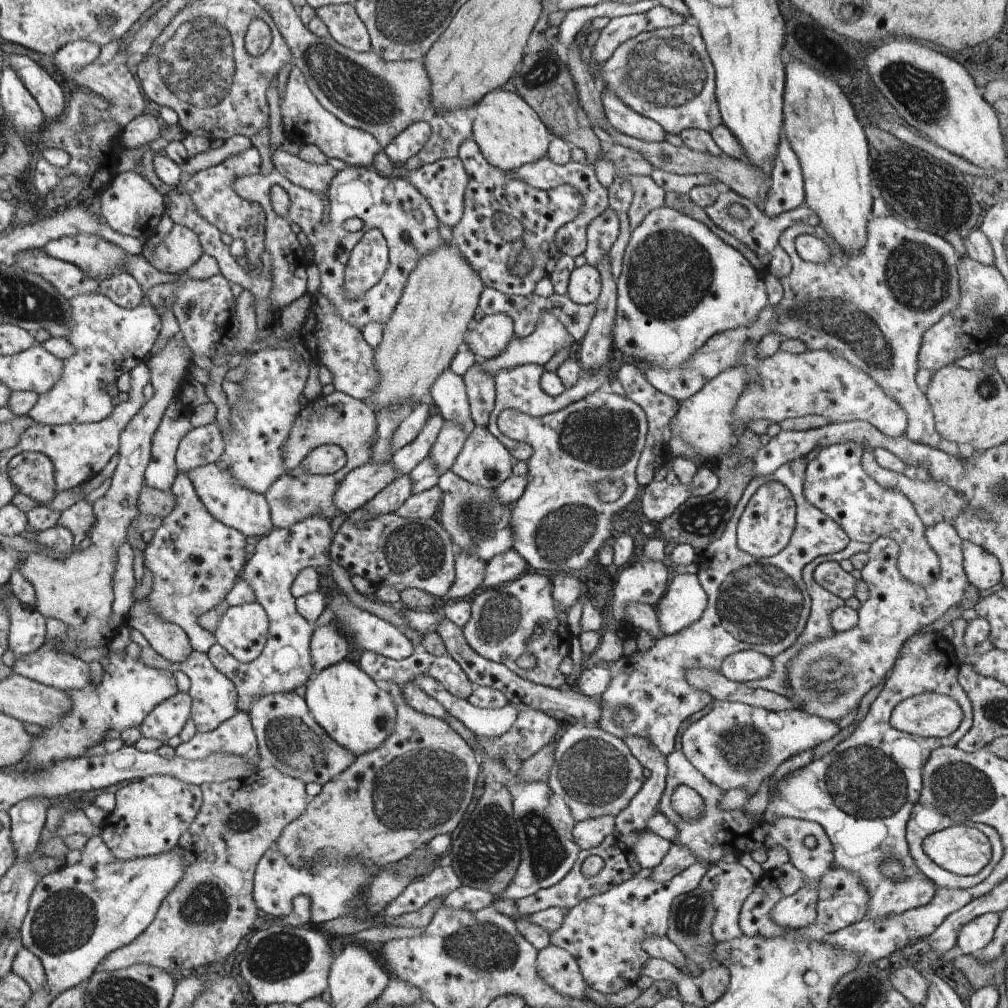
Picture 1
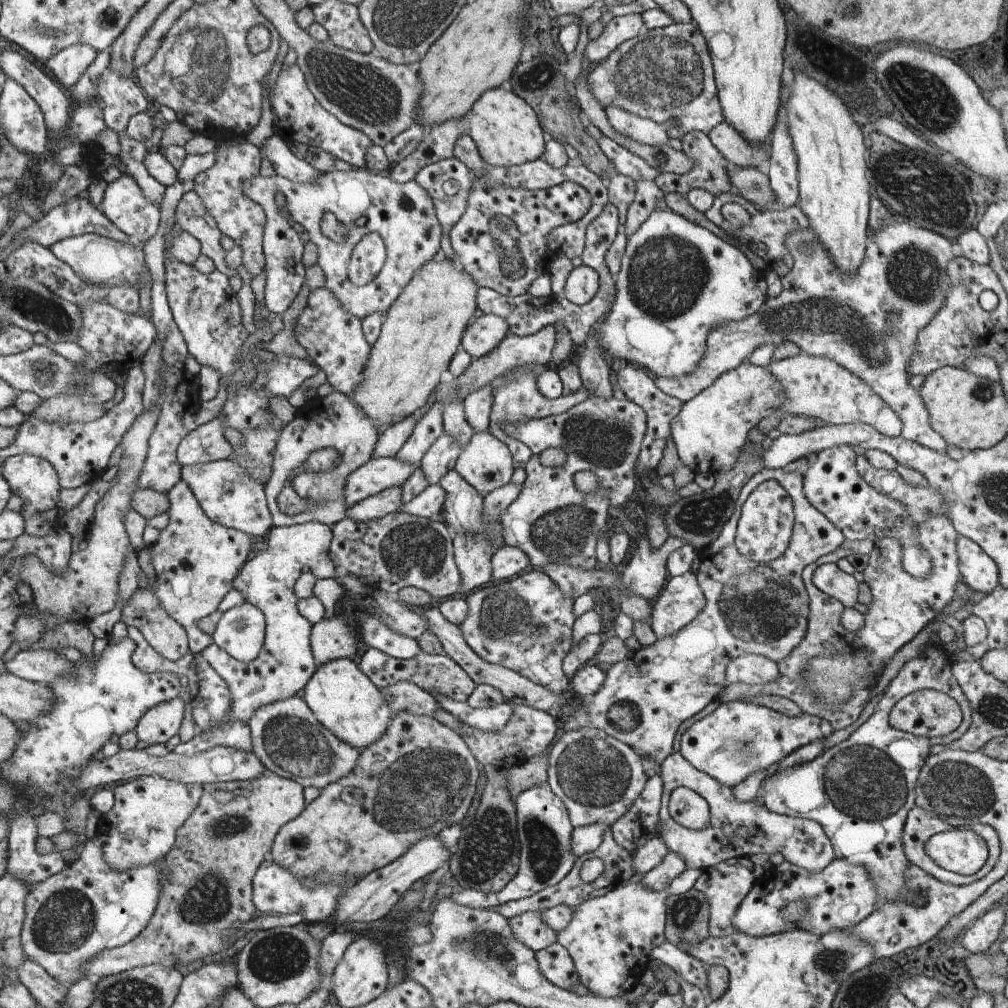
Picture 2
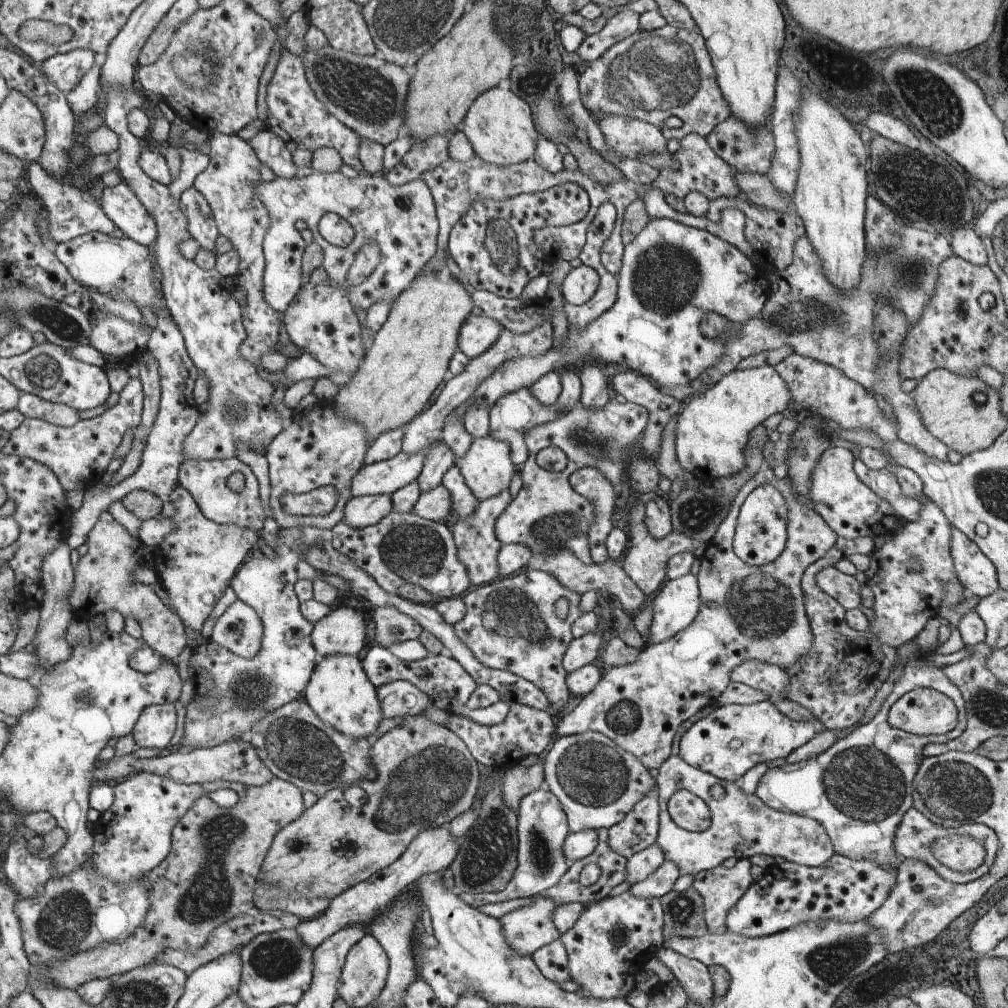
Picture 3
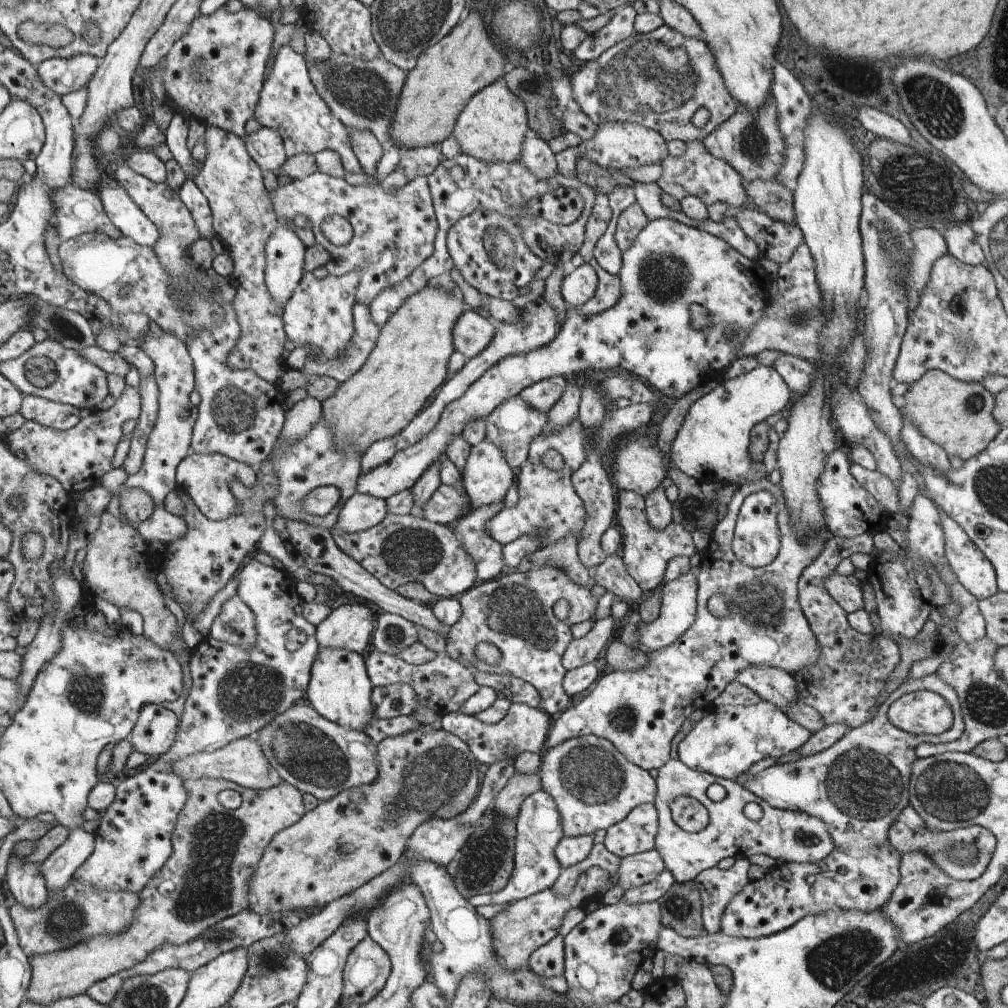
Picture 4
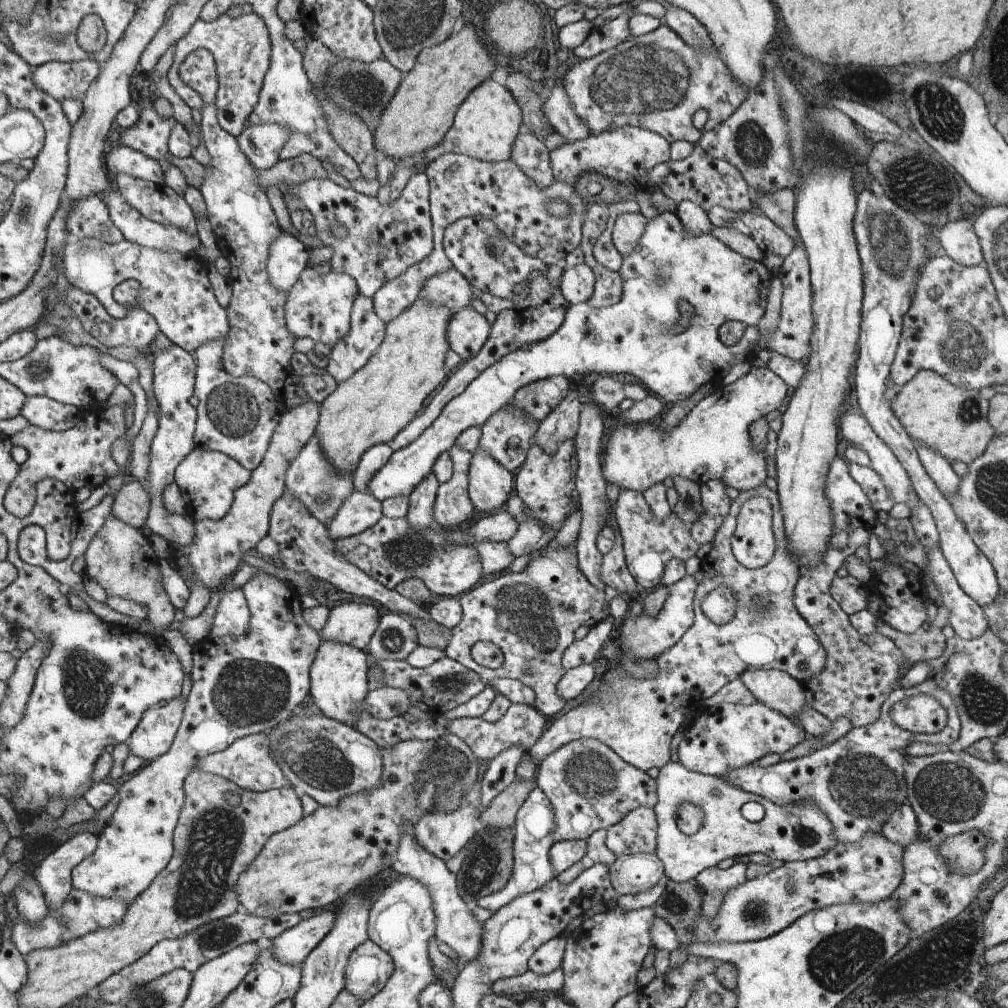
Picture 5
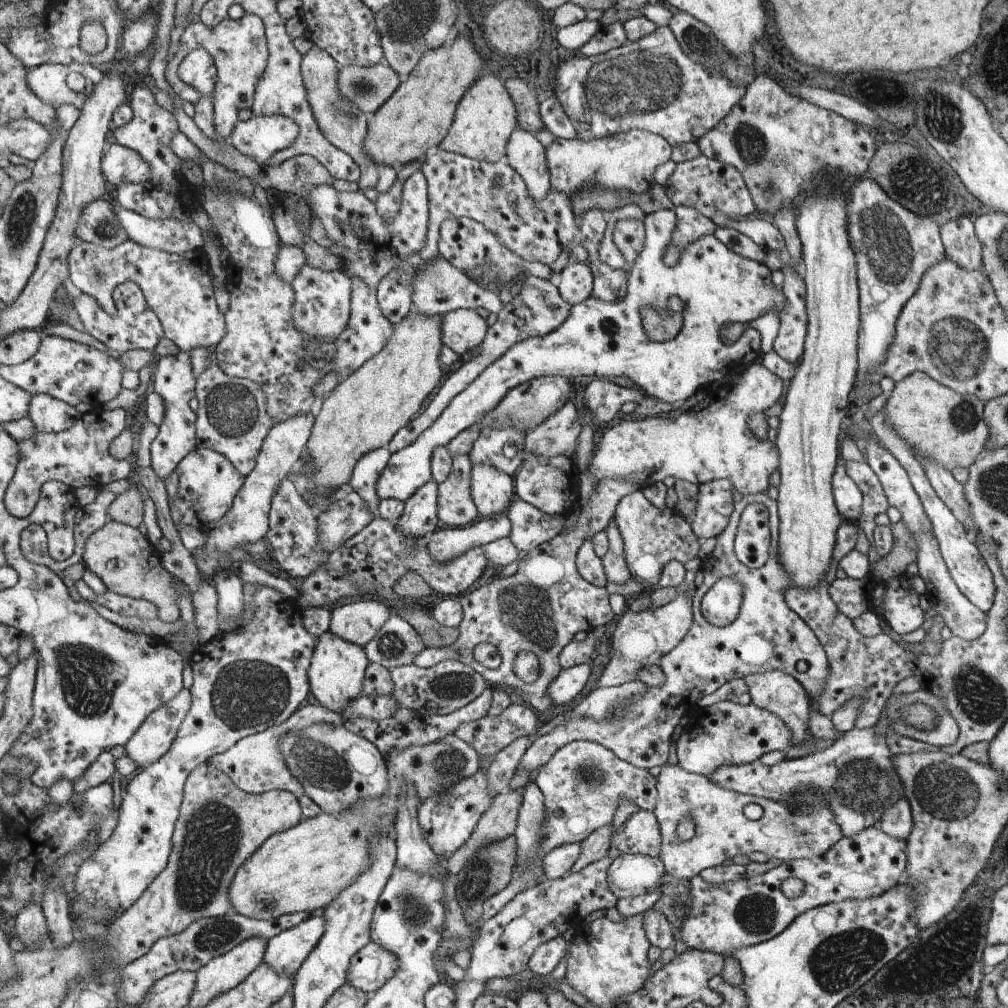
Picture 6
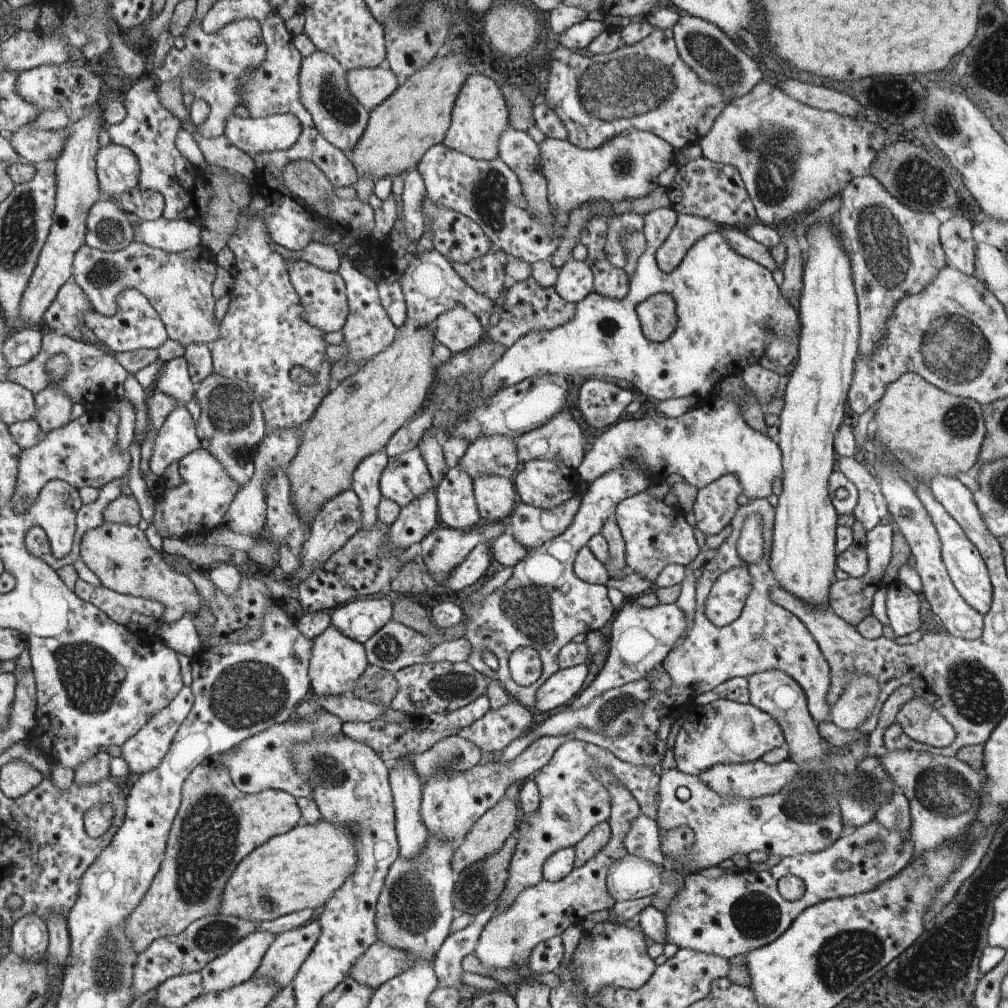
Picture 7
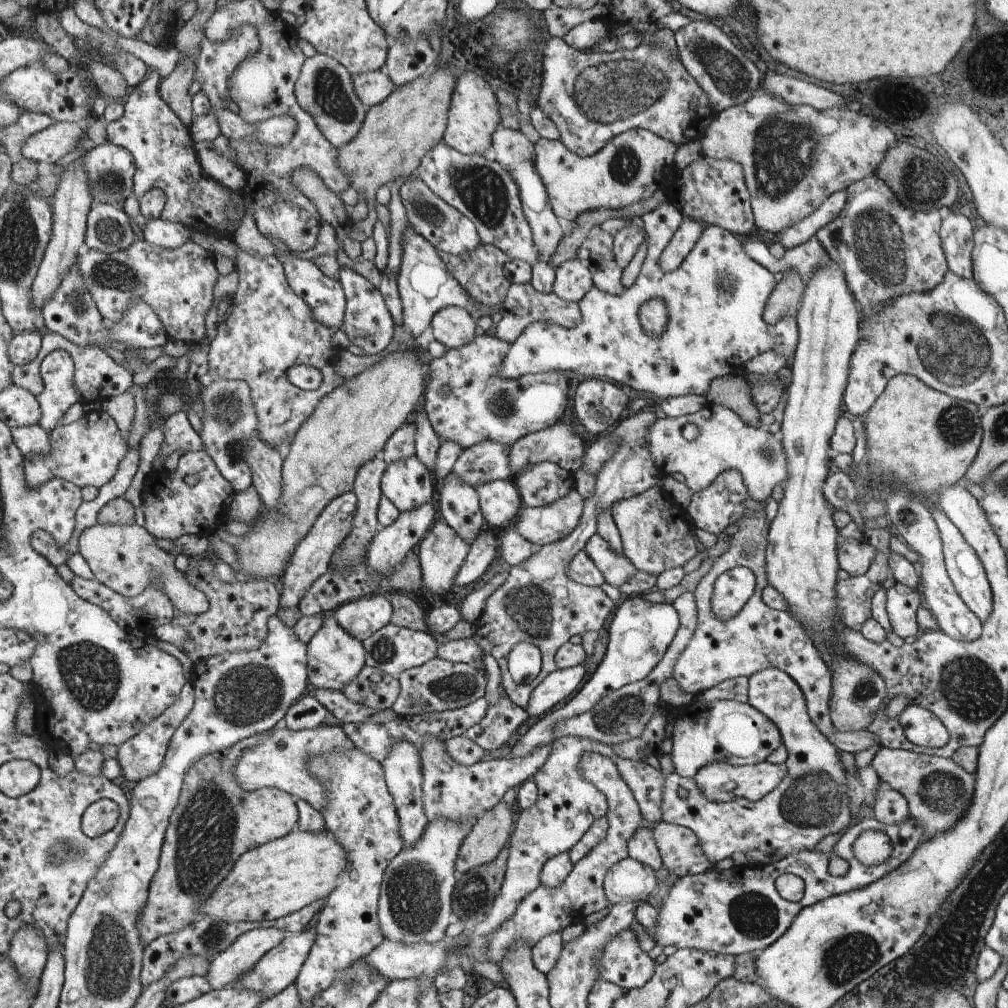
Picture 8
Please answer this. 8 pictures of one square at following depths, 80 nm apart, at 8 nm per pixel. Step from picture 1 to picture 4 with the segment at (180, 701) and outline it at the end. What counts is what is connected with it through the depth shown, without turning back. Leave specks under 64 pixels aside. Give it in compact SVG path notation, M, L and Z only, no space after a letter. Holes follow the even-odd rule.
M146 705L140 713L140 720L128 737L134 751L146 756L165 754L175 742L178 716L162 705Z

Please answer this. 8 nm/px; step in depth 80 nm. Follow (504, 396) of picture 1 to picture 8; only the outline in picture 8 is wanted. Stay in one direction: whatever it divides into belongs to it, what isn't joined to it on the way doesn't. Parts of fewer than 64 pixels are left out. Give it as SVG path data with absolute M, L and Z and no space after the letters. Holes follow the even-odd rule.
M490 439L462 450L452 473L470 486L480 486L498 479L512 479L509 448Z

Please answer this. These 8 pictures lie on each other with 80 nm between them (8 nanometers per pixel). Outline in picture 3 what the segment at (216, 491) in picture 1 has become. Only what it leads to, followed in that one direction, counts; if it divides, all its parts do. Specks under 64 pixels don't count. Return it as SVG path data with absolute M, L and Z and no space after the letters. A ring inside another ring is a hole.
M236 457L216 460L185 460L179 468L178 483L193 495L205 518L222 525L234 524L242 528L262 530L266 514L259 496L259 483L252 470ZM235 472L244 475L246 486L241 492L228 488L228 478Z

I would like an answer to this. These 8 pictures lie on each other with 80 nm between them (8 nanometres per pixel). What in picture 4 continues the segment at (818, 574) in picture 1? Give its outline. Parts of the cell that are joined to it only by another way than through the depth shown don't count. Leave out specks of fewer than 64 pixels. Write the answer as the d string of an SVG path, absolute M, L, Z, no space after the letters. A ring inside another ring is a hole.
M835 571L824 580L823 584L828 595L847 614L863 609L864 596L861 588L862 582L854 575L840 576Z

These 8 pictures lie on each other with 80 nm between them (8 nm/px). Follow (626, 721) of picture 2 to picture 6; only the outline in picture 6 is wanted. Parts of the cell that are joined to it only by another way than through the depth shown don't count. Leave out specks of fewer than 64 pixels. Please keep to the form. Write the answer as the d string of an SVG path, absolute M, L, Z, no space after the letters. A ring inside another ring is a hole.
M758 493L757 495L744 495L742 500L736 502L726 528L717 536L717 544L711 554L704 558L701 568L704 574L704 580L698 587L695 597L695 611L693 613L693 626L686 633L686 636L673 648L668 654L661 658L660 668L664 671L665 681L661 687L648 687L647 691L641 697L629 706L624 718L616 719L616 722L602 721L601 723L586 717L574 717L568 719L564 724L557 726L552 732L540 735L530 745L530 748L522 755L517 769L524 770L534 775L542 765L554 756L557 750L560 750L565 744L572 741L592 741L601 744L608 750L613 751L618 758L633 764L635 767L646 769L652 766L661 766L668 764L669 752L672 744L671 736L676 725L679 724L680 718L686 714L686 710L696 704L704 695L716 692L725 682L732 679L743 679L745 676L754 673L763 673L771 670L779 670L793 676L807 692L811 710L818 712L816 700L821 692L825 689L826 679L829 673L829 662L823 644L818 640L814 631L796 614L788 605L785 599L785 592L791 586L790 578L787 577L785 570L777 558L777 546L779 537L779 516L777 513L777 502L768 496L768 493ZM751 504L763 504L769 510L769 529L771 532L770 539L770 556L764 566L757 569L749 569L743 565L737 558L733 549L734 539L737 533L738 523L741 519L744 509ZM734 575L738 582L742 583L742 604L737 619L725 627L717 627L710 624L702 614L702 600L706 596L707 590L719 578Z

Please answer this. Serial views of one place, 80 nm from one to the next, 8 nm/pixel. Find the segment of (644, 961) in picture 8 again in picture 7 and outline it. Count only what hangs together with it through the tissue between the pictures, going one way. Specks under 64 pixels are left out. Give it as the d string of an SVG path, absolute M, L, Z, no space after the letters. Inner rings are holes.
M598 923L591 931L582 932L582 937L573 954L576 966L571 974L581 984L584 996L593 998L604 987L622 987L636 990L644 986L657 970L657 966L648 955L645 935L626 925L618 923Z

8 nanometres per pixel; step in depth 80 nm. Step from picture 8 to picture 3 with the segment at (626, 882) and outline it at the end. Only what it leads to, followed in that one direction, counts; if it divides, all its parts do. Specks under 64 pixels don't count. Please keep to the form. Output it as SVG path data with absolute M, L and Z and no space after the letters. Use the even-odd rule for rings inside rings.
M657 843L628 858L626 866L626 880L634 885L650 877L666 861L665 852Z

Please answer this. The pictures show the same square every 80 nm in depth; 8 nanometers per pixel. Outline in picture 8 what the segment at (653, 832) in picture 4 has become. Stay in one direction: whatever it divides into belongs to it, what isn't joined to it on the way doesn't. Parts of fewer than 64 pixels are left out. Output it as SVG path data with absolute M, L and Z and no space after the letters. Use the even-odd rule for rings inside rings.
M650 823L645 824L629 838L629 857L657 871L663 867L663 860L649 828Z

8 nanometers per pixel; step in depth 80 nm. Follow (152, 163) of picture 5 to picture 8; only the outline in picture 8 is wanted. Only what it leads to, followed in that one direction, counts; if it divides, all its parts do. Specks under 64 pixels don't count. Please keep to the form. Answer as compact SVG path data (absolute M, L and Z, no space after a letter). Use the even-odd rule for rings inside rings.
M110 141L90 147L83 154L81 164L89 174L93 206L97 204L122 205L133 194L133 176L136 170L131 152Z

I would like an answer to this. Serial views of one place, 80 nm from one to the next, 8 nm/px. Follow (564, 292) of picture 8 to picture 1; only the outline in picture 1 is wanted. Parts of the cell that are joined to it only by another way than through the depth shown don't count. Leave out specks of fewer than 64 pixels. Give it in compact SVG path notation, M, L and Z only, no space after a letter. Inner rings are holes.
M586 263L572 271L567 293L576 304L587 305L596 302L601 294L602 285L600 271Z

